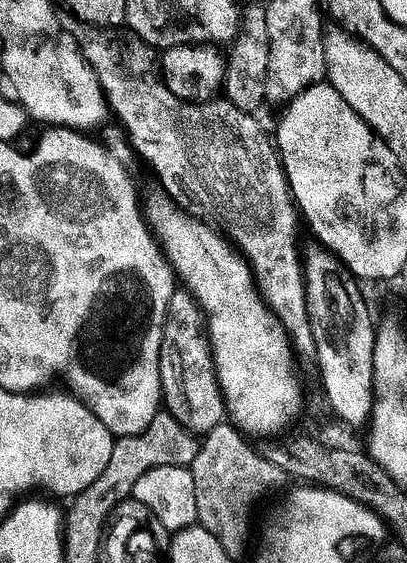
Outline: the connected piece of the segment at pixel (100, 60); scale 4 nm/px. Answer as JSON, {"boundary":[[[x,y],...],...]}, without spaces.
{"boundary":[[[91,29],[88,32],[85,54],[98,74],[110,108],[117,109],[120,121],[131,134],[136,151],[155,170],[160,185],[167,190],[164,191],[166,198],[173,200],[194,219],[201,219],[218,229],[234,244],[239,254],[247,260],[260,298],[287,332],[294,350],[300,356],[314,356],[315,342],[313,329],[309,325],[307,286],[303,281],[303,260],[299,247],[301,225],[291,197],[291,187],[283,171],[283,160],[279,158],[272,136],[270,139],[263,132],[262,125],[255,120],[258,118],[252,112],[237,109],[237,105],[226,98],[219,97],[209,103],[188,103],[175,96],[160,74],[161,59],[156,48],[145,40],[138,37],[115,39],[116,32],[111,29]]]}

